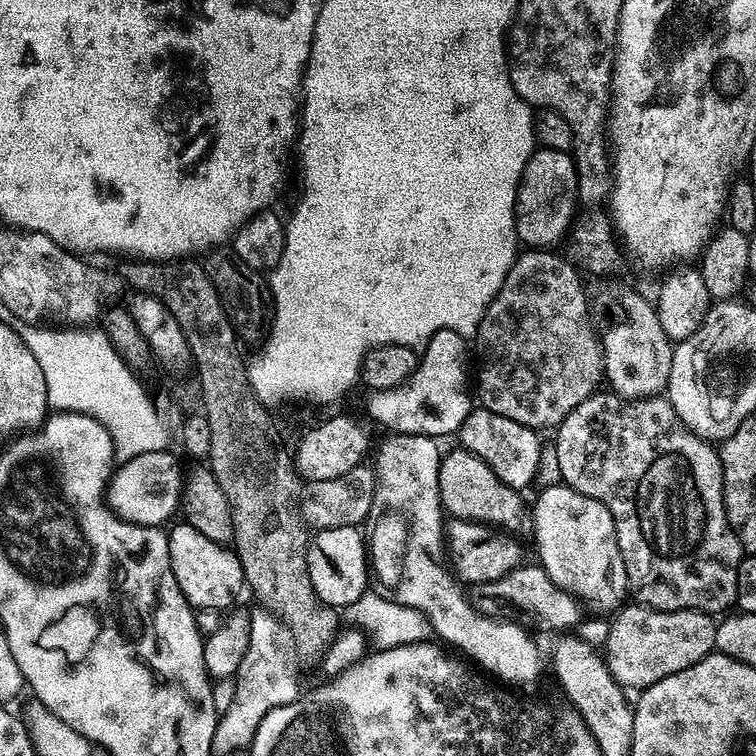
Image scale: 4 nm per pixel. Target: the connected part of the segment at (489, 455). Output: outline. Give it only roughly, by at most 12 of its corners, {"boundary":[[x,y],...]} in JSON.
{"boundary":[[473,407],[458,444],[510,488],[540,470],[537,429]]}

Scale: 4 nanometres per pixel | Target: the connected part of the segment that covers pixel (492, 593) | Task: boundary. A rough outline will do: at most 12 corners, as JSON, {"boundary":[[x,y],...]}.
{"boundary":[[539,563],[479,585],[486,616],[560,634],[581,601]]}

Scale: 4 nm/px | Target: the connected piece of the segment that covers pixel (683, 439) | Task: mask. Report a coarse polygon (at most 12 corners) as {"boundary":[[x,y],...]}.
{"boundary":[[659,395],[555,429],[635,603],[727,613],[746,553],[720,453]]}

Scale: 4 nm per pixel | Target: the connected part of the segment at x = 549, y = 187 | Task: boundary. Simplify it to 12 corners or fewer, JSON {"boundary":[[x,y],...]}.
{"boundary":[[540,148],[516,191],[516,239],[548,250],[577,215],[576,162]]}

